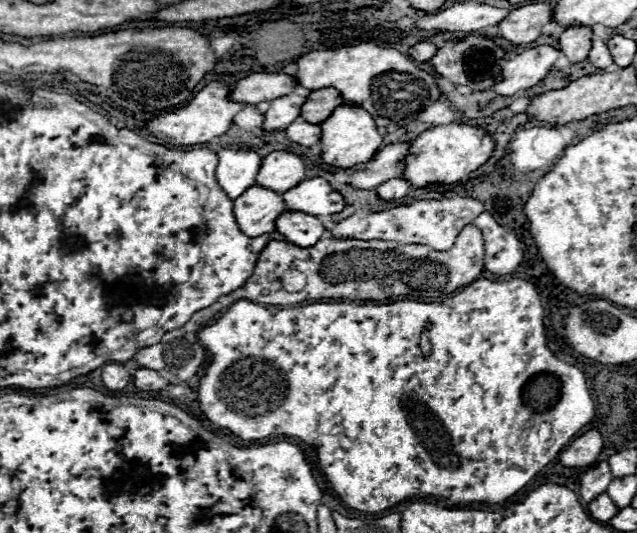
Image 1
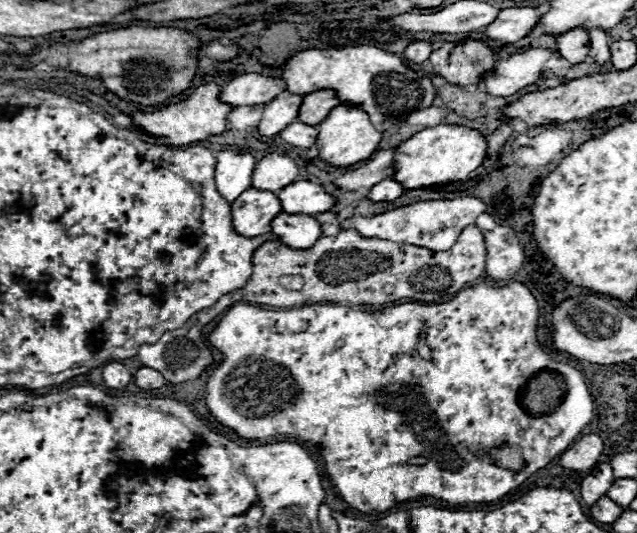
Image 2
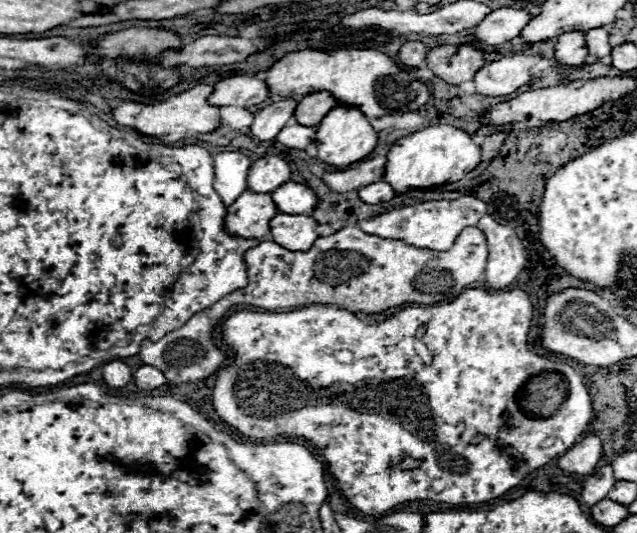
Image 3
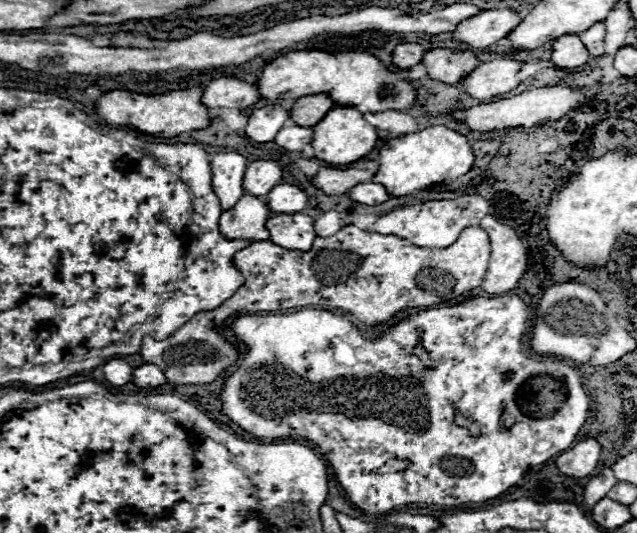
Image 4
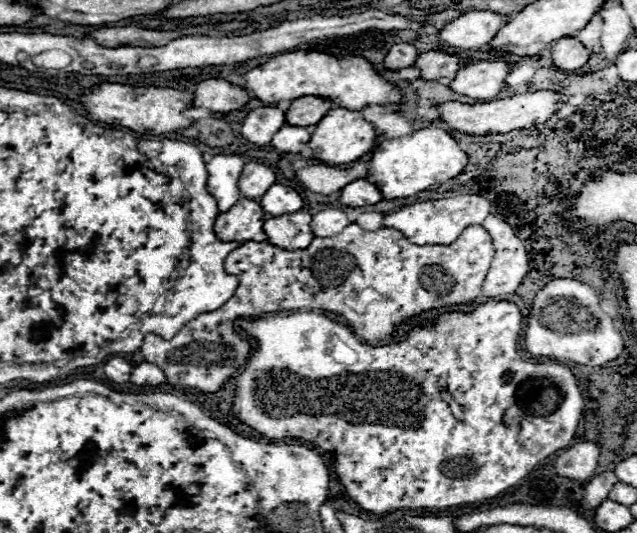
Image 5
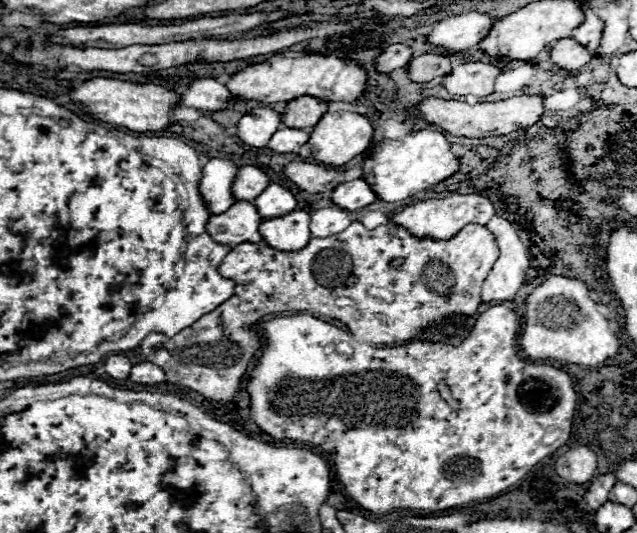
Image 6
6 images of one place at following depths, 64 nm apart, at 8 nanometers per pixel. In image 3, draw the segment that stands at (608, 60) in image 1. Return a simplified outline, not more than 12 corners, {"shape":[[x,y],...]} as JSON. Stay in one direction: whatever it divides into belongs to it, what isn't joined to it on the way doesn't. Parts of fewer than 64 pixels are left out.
{"shape":[[606,28],[586,30],[590,56],[604,58],[610,54]]}

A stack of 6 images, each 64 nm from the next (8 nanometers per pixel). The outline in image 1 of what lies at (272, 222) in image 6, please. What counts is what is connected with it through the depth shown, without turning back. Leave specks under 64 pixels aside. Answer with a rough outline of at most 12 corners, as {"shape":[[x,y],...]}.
{"shape":[[282,212],[274,224],[286,242],[314,246],[324,234],[310,214]]}

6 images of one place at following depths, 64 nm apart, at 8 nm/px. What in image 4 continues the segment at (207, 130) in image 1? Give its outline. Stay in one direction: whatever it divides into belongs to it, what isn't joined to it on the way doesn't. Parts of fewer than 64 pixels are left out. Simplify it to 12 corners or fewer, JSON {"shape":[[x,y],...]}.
{"shape":[[202,88],[104,92],[108,124],[174,138],[208,126]]}

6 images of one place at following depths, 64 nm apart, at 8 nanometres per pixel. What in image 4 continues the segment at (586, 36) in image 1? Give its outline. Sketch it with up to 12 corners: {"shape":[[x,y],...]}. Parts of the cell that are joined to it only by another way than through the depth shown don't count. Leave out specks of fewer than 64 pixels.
{"shape":[[578,34],[552,42],[558,68],[578,68],[590,58]]}

